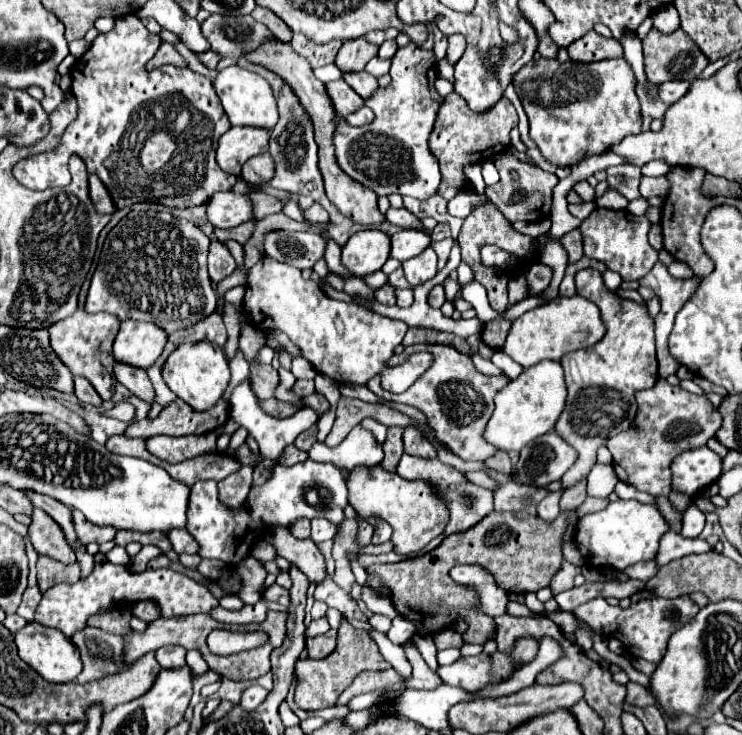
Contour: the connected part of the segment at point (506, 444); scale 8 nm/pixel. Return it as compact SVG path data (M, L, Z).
M542 361L522 371L516 381L510 381L504 391L496 395L496 409L486 427L486 441L502 451L520 451L536 437L554 429L566 403L566 381L558 361Z

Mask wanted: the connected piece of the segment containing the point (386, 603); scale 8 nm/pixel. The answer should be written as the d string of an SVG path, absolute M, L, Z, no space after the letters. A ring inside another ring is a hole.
M368 585L362 587L360 599L366 603L366 607L368 607L372 613L380 613L380 615L386 615L386 617L390 617L390 619L394 619L394 617L400 615L400 613L396 613L396 607L392 605L392 599L382 599L382 597L378 597Z

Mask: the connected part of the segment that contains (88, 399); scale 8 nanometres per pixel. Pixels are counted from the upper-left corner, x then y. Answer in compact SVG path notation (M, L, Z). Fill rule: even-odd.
M74 377L74 395L90 405L102 405L100 395L96 393L96 389L84 379L84 377Z

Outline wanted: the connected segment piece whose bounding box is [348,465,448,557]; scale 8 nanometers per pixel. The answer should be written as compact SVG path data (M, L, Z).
M372 465L372 469L354 469L354 473L350 473L348 477L348 491L348 499L360 517L374 513L394 529L394 553L404 557L418 553L434 537L442 535L448 523L448 507L444 505L444 501L440 501L440 497L436 497L436 489L432 489L428 481L406 481L396 473L380 469L380 465Z

